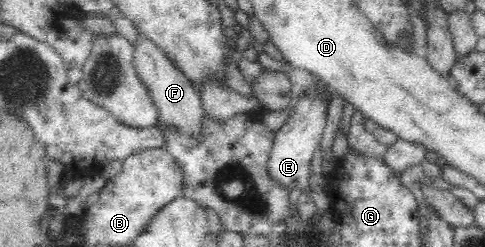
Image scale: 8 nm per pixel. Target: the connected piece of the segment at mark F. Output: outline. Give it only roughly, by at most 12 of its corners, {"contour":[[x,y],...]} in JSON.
{"contour":[[136,29],[132,64],[162,121],[197,133],[197,84]]}

